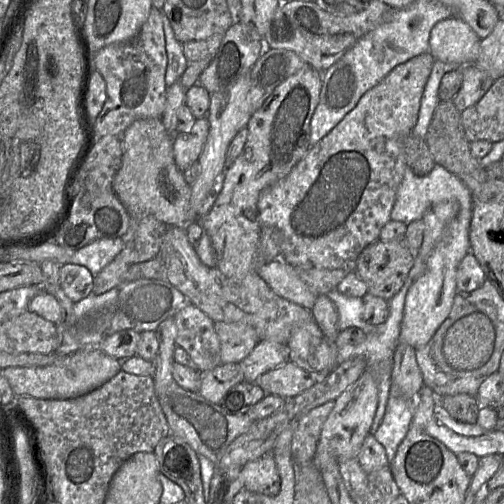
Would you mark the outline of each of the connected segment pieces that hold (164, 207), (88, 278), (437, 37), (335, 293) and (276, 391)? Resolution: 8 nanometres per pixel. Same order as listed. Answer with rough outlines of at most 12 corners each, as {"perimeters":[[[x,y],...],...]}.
{"perimeters":[[[161,118],[122,134],[113,189],[132,218],[186,225],[191,190]],[[64,264],[59,282],[74,303],[88,297],[94,276],[84,266]],[[458,15],[433,27],[435,60],[475,65],[481,39]],[[337,289],[326,293],[338,313],[338,329],[376,329],[363,319],[362,298]],[[288,360],[254,382],[290,399],[319,378]]]}

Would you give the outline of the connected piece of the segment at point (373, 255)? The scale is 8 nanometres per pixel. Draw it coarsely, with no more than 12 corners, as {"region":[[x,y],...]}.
{"region":[[377,240],[354,271],[390,301],[414,262],[403,241]]}

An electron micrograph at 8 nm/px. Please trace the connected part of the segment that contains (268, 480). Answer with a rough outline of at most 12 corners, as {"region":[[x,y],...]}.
{"region":[[273,454],[248,462],[240,473],[244,489],[266,496],[280,491]]}

